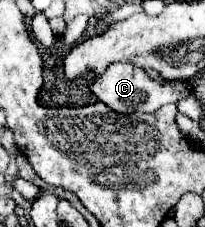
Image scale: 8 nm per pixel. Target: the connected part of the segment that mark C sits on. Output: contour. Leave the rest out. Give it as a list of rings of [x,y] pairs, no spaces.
[[[113,63],[101,77],[97,77],[91,83],[91,91],[97,95],[99,101],[103,101],[107,107],[111,107],[117,113],[153,113],[159,107],[167,103],[177,103],[179,99],[189,95],[189,85],[181,81],[153,81],[143,69],[135,67],[133,63]]]

